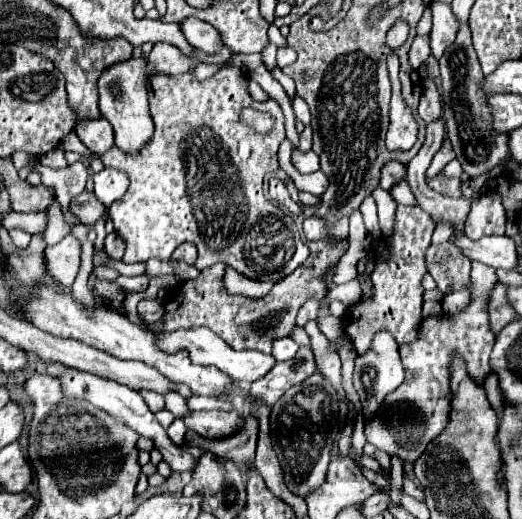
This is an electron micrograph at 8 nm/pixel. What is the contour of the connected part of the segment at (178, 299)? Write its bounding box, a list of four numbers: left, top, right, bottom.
[149,242,347,354]

